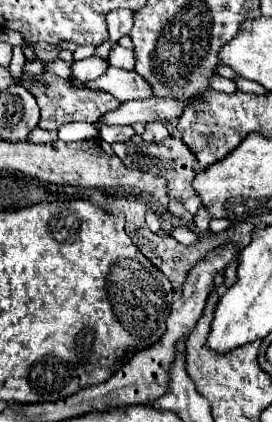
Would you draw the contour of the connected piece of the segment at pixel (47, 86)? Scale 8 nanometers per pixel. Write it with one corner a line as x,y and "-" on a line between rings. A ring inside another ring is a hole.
42,73
42,75
38,75
38,79
42,79
42,81
38,81
38,83
30,81
30,85
24,85
24,87
36,95
36,101
40,107
38,127
42,127
46,131
56,131
60,125
72,123
72,121
86,121
86,123
94,125
106,111
112,111
120,105
120,101
112,99
112,95
108,95
104,91
72,87
66,79
60,79
54,73

